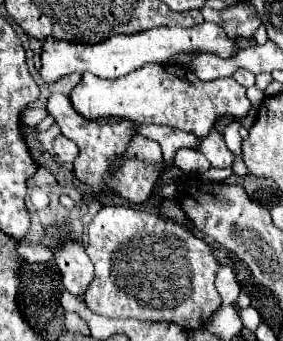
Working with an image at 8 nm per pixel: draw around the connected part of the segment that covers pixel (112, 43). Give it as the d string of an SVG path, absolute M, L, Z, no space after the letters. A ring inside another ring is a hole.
M203 22L195 28L153 28L147 32L131 34L131 36L113 36L99 44L73 44L65 40L45 38L41 52L41 78L47 84L57 82L59 78L73 72L91 72L99 78L119 78L125 76L145 64L161 64L169 62L173 54L179 52L209 52L217 56L233 56L237 52L235 42L227 40L225 32L217 28L217 24Z

